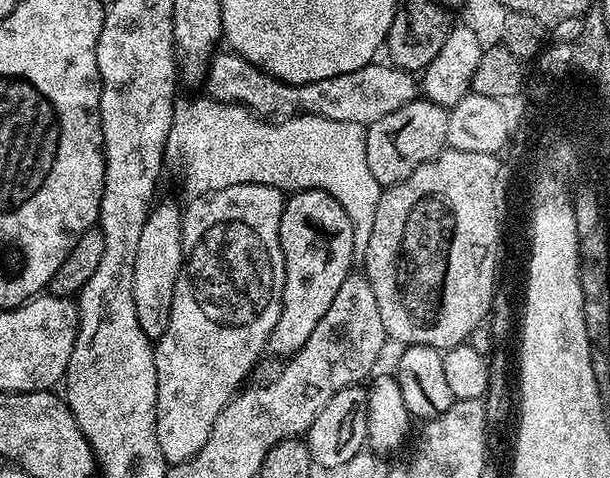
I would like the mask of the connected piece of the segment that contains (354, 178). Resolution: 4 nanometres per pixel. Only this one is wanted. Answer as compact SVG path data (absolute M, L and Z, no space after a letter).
M183 98L176 99L173 123L166 140L164 161L170 167L172 165L181 169L186 197L200 198L220 191L221 188L245 183L261 183L284 192L297 190L329 192L345 209L345 214L353 224L354 263L362 263L367 257L377 204L380 203L383 191L383 187L374 179L373 172L369 171L368 157L365 153L366 127L353 121L329 120L328 117L306 112L280 122L264 120L246 106L216 102L211 98L205 100L203 104L198 104L195 100L185 102Z

